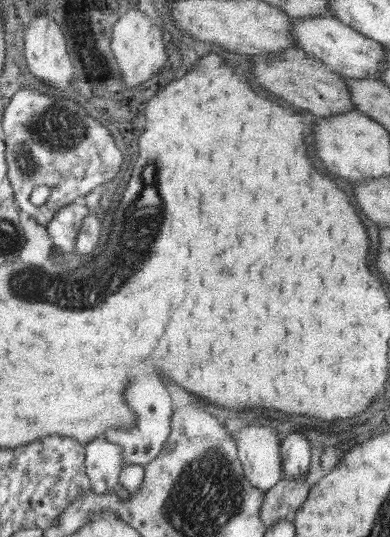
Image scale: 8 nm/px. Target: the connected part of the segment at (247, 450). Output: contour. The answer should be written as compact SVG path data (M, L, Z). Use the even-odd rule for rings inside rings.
M268 422L248 423L238 434L239 457L246 476L265 492L284 478L282 442Z

